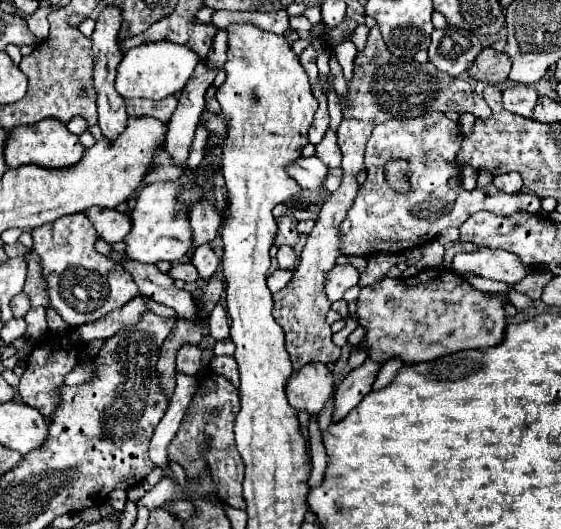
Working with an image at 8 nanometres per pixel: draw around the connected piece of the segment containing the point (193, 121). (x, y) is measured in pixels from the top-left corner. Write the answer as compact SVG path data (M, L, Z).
M204 60L198 64L198 70L190 76L186 82L182 96L178 100L178 106L168 122L168 134L166 134L166 150L170 156L174 156L176 162L188 160L188 150L194 140L194 130L200 120L200 114L204 112L204 94L208 86L212 84L216 76L216 70L206 70Z

